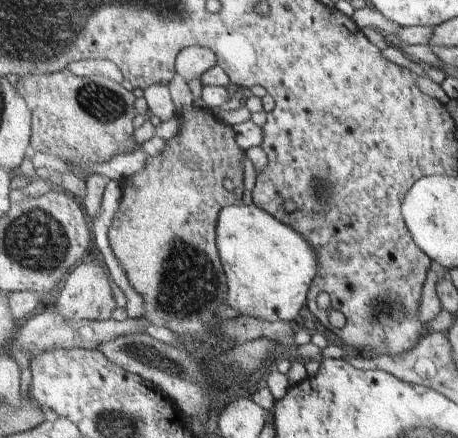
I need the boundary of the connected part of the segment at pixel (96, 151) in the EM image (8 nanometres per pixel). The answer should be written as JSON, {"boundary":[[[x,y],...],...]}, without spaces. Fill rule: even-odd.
{"boundary":[[[62,71],[51,74],[27,74],[16,87],[26,98],[33,113],[31,153],[53,154],[69,162],[107,162],[116,154],[137,149],[134,143],[134,119],[137,98],[132,86],[119,84],[106,76],[82,78]]]}

